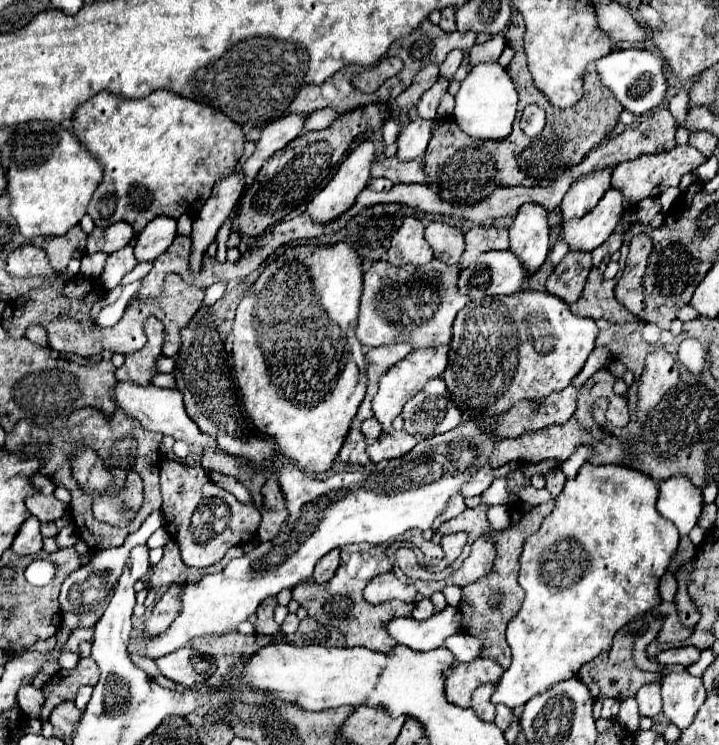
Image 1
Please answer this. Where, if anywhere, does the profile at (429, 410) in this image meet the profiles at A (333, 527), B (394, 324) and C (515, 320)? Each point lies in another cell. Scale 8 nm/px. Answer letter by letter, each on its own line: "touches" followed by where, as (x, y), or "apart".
A: touches (442, 433)
B: apart
C: touches (452, 398)

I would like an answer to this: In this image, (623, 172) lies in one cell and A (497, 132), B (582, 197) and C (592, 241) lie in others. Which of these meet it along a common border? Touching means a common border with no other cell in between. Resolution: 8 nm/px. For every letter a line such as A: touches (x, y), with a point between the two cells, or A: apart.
A: apart
B: touches (610, 177)
C: touches (621, 195)

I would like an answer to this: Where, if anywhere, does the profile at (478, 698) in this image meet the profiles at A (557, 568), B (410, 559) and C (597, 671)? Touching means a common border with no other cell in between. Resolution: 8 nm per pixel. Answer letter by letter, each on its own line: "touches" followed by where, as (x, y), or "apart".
A: touches (492, 694)
B: apart
C: apart

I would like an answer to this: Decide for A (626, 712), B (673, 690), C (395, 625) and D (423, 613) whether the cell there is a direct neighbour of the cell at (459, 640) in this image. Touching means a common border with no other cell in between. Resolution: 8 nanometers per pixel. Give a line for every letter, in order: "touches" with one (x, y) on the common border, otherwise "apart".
A: apart
B: apart
C: touches (451, 636)
D: apart

